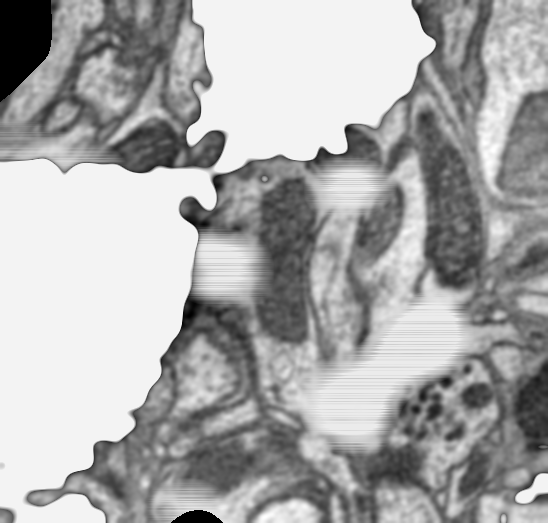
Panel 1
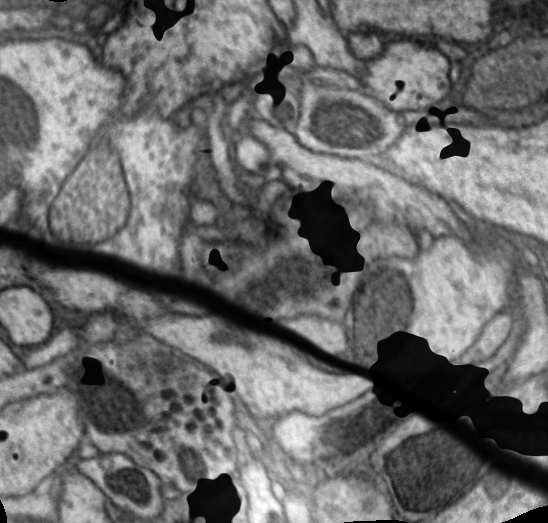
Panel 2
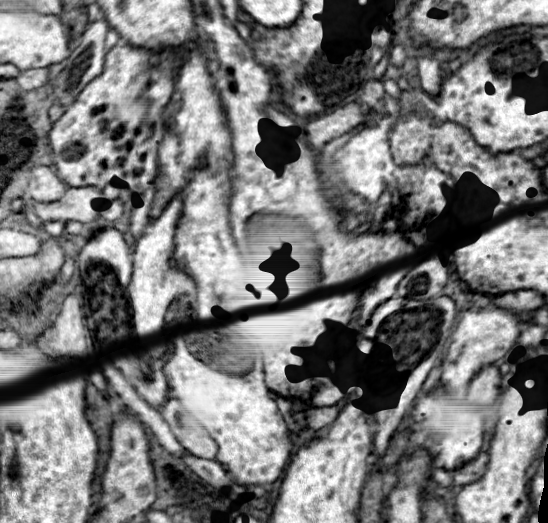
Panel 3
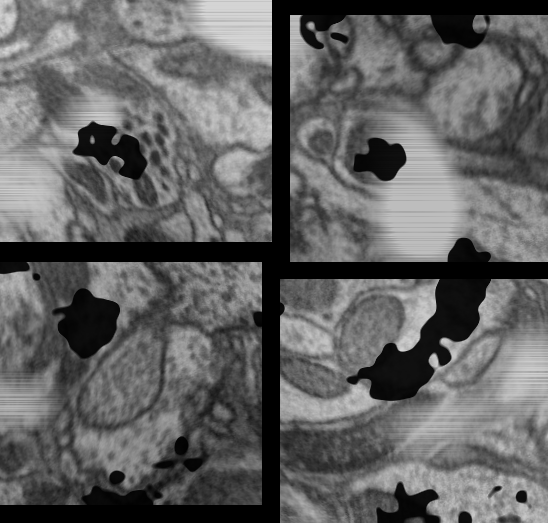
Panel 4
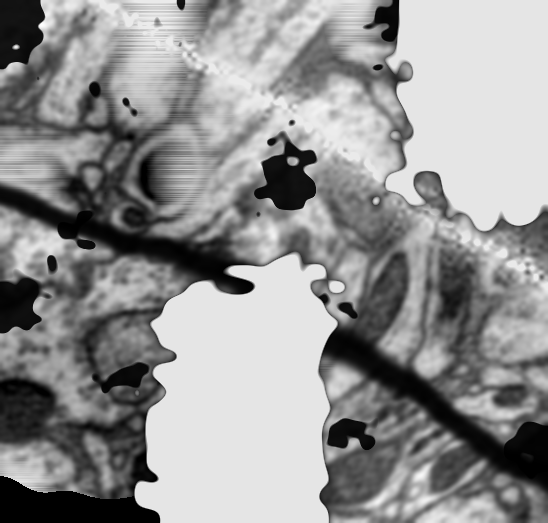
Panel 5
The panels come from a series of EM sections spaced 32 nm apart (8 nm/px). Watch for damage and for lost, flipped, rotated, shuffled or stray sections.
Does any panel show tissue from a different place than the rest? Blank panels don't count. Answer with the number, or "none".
none

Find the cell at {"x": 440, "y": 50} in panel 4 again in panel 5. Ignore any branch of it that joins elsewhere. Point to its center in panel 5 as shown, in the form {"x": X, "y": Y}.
{"x": 98, "y": 116}

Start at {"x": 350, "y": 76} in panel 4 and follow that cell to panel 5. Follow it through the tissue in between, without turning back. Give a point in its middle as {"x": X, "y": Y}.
{"x": 93, "y": 177}

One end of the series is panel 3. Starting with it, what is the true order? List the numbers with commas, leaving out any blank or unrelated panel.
3, 1, 4, 2, 5

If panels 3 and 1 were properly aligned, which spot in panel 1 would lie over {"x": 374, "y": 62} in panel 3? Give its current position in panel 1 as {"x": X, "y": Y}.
{"x": 172, "y": 476}

